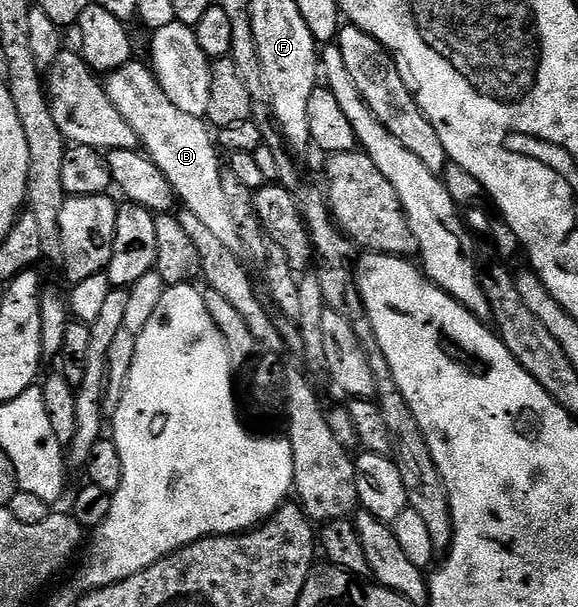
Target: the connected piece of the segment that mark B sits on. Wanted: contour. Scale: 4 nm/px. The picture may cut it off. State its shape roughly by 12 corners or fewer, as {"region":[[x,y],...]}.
{"region":[[130,61],[105,95],[183,207],[239,242],[206,120]]}

